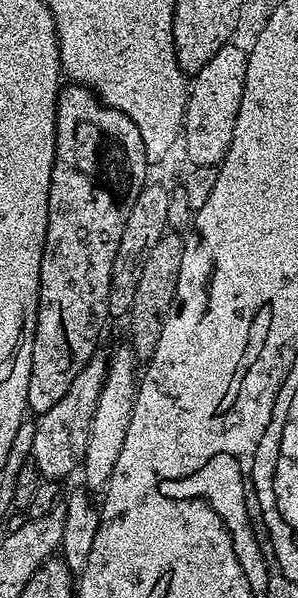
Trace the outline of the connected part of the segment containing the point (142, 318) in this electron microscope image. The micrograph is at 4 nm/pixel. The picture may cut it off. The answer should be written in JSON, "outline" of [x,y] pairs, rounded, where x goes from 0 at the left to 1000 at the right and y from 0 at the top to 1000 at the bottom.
{"outline":[[[577,388],[554,390],[490,438],[480,463],[456,490],[456,502],[436,523],[450,559],[436,572],[470,599],[513,597],[550,555],[550,545],[594,513],[604,455],[614,452],[628,413],[628,403],[617,405],[604,393],[577,391]]]}

